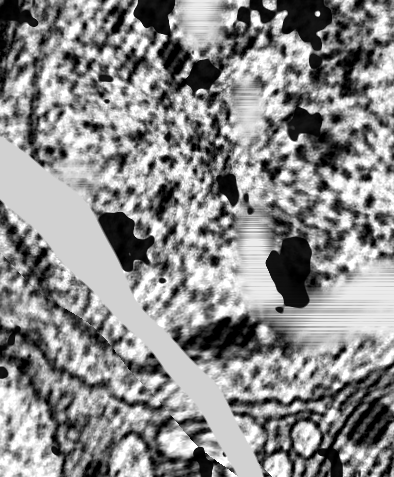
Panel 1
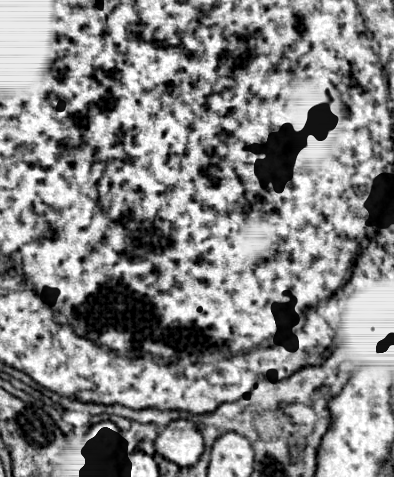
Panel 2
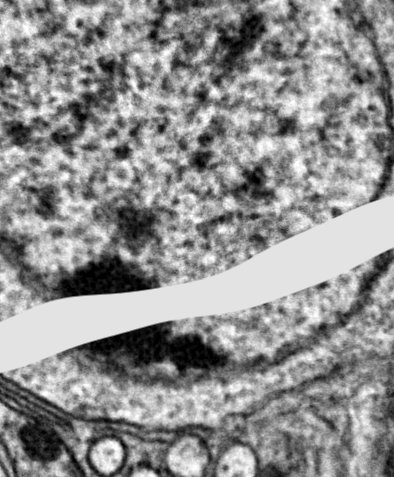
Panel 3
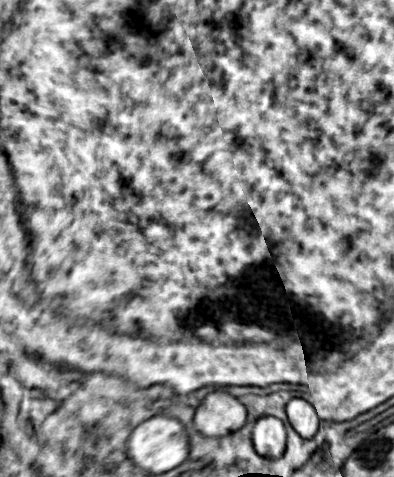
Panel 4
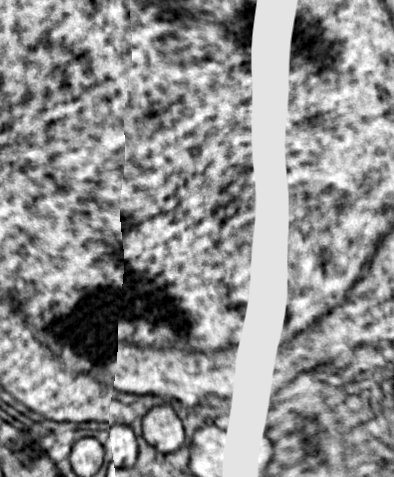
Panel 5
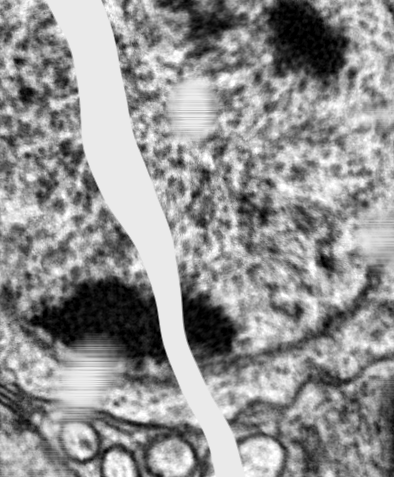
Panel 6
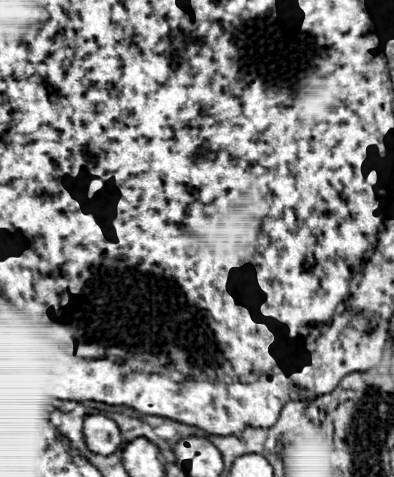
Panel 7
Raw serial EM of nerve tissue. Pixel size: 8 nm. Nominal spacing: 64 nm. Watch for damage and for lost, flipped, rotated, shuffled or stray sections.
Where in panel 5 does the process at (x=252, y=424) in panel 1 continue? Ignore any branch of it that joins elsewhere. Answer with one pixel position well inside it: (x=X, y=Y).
(x=161, y=427)

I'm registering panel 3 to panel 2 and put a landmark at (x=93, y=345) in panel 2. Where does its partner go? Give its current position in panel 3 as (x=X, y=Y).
(x=99, y=364)

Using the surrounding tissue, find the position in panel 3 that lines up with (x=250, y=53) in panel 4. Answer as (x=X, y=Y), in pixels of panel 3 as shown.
(x=146, y=36)

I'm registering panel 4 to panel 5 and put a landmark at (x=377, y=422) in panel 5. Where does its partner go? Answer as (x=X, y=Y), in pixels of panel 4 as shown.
(x=28, y=448)

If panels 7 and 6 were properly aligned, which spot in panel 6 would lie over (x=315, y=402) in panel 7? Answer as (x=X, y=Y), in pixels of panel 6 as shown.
(x=338, y=388)

